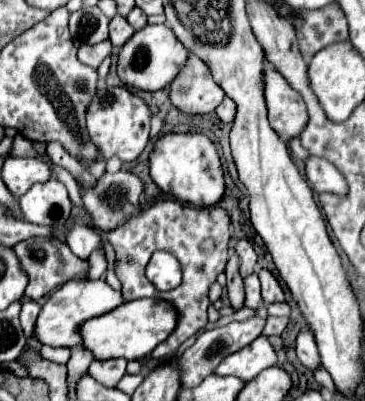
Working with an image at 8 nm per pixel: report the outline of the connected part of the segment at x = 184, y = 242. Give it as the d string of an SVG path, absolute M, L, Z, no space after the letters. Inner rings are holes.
M156 200L148 210L142 210L142 214L130 218L126 224L120 228L112 230L106 234L106 242L112 244L114 254L116 254L116 264L114 264L114 274L122 282L122 296L126 302L136 300L136 298L166 298L170 304L176 306L180 318L178 326L164 340L158 344L156 350L152 350L152 358L162 358L168 354L174 354L176 348L194 336L194 332L202 326L208 324L208 314L206 308L210 304L208 300L208 288L216 282L216 276L224 270L230 252L228 252L228 240L230 240L230 216L226 210L214 206L214 208L192 208L190 204L184 202L174 202L174 200ZM158 250L166 250L172 256L178 258L182 266L182 284L174 290L168 290L166 294L156 290L154 284L146 278L144 268L150 260L150 256Z

